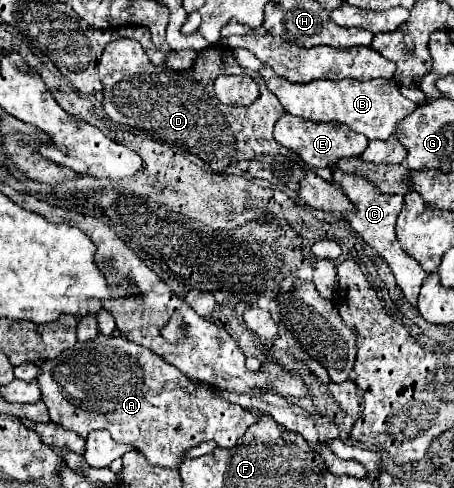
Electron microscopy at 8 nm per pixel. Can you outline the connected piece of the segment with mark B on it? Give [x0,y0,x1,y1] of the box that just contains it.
[270,75,418,139]

